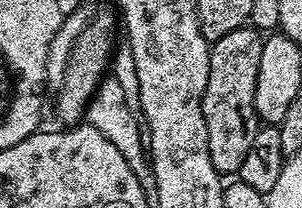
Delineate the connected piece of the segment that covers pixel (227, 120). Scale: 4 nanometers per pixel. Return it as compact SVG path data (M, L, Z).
M251 25L226 33L218 42L211 44L210 77L206 81L206 93L202 101L202 113L206 117L206 133L210 161L221 176L239 172L242 160L254 142L262 124L254 109L254 85L258 81L258 61L262 61L261 32Z

